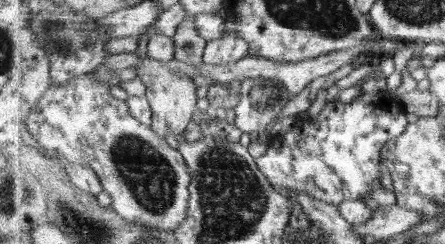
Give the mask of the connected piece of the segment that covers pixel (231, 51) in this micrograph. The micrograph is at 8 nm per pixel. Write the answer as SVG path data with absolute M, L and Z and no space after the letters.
M236 31L226 32L218 40L207 42L204 53L205 64L226 65L249 56L249 44Z

